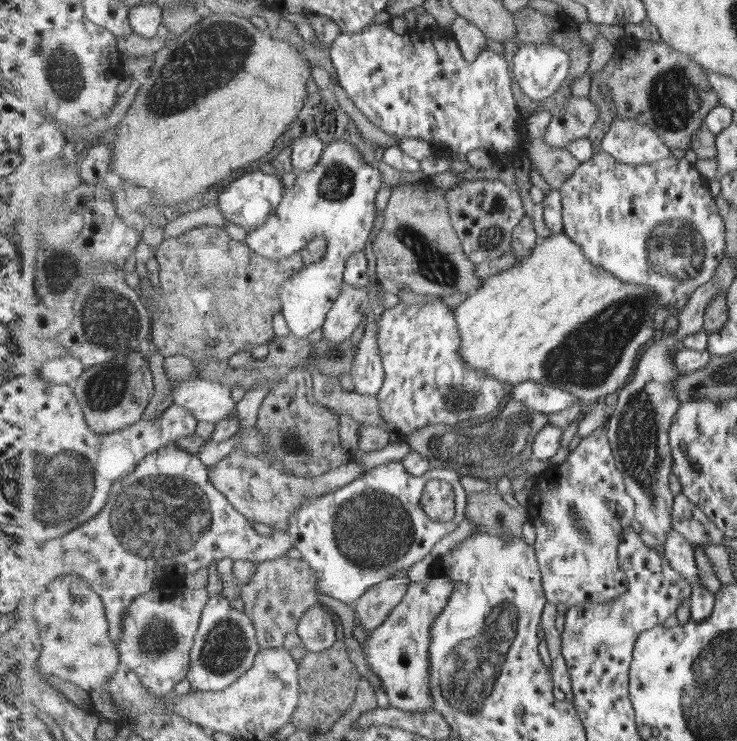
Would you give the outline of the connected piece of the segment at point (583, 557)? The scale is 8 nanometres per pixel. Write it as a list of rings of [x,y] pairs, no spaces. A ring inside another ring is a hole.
[[[606,426],[582,439],[560,465],[550,464],[538,475],[534,494],[524,510],[529,514],[529,522],[535,526],[534,546],[549,603],[565,604],[568,609],[587,603],[609,603],[623,597],[629,589],[627,574],[619,566],[619,545],[624,530],[636,520],[636,502],[626,489],[624,477],[613,456]]]

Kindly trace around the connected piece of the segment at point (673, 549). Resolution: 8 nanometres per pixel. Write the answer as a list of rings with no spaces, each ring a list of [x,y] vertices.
[[[672,530],[667,535],[664,554],[667,561],[671,563],[671,567],[679,571],[695,587],[699,585],[699,568],[697,568],[697,562],[695,562],[695,550],[691,545],[689,540],[678,530]]]

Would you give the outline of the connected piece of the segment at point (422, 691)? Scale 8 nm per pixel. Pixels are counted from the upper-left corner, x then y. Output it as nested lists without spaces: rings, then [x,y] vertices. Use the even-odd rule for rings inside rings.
[[[439,576],[410,583],[408,588],[401,605],[391,612],[391,616],[379,628],[368,632],[361,646],[372,672],[382,680],[391,706],[411,712],[427,712],[435,706],[429,680],[432,668],[432,628],[443,615],[456,588],[455,582],[451,584],[449,578]]]

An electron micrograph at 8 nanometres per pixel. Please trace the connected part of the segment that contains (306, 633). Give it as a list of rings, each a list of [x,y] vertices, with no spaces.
[[[320,604],[314,605],[303,615],[296,631],[309,652],[327,650],[340,638],[336,617]]]

